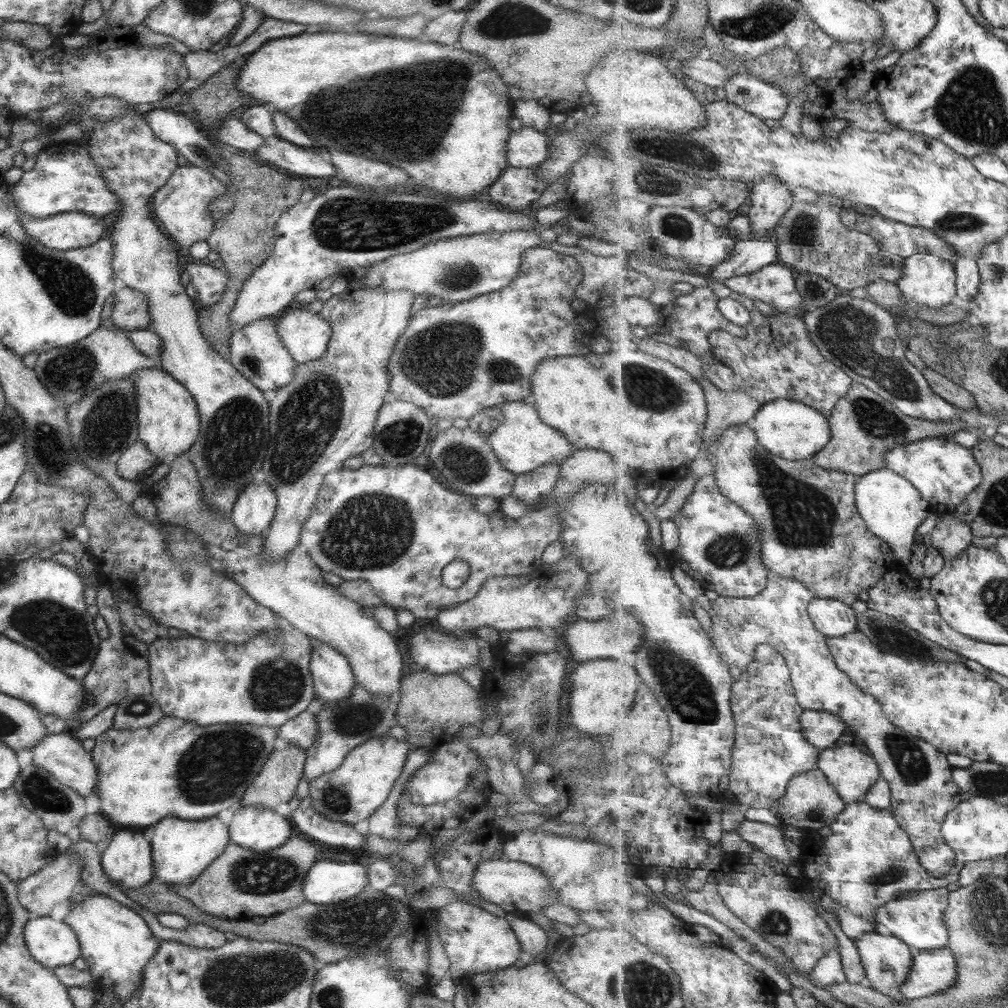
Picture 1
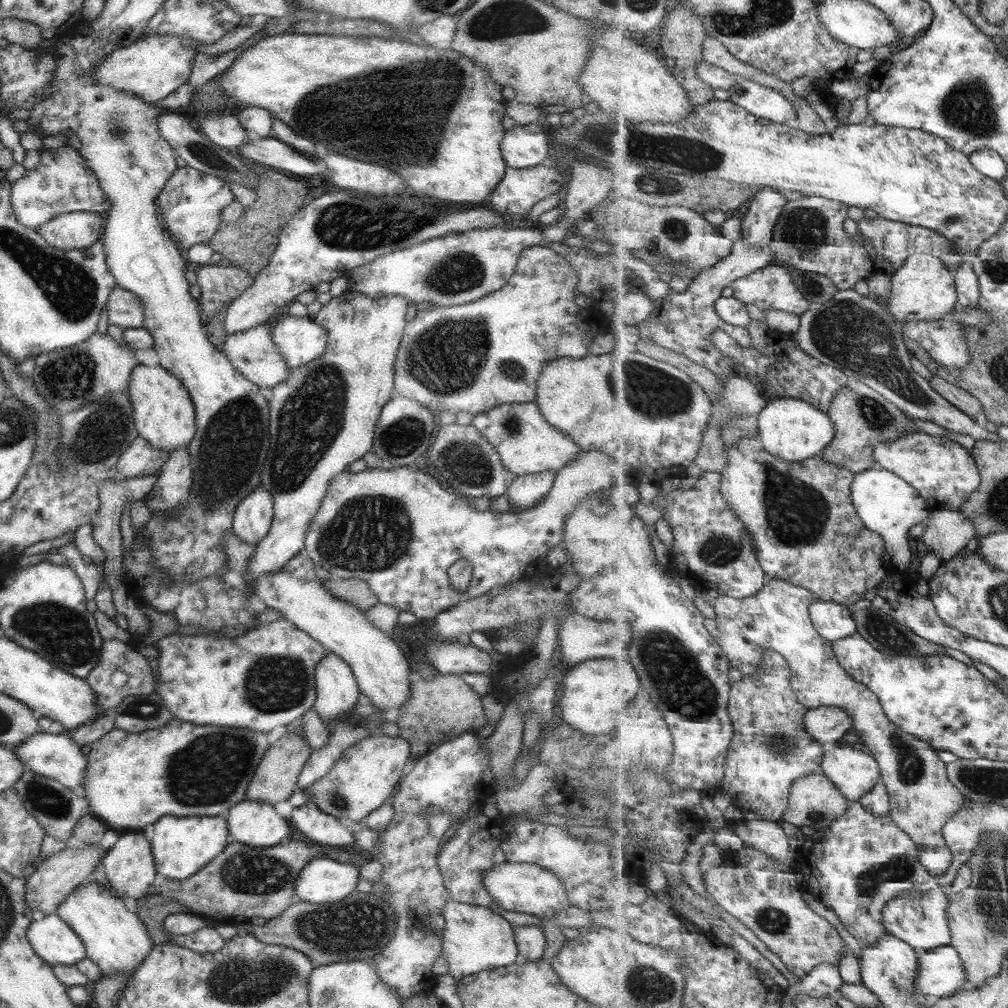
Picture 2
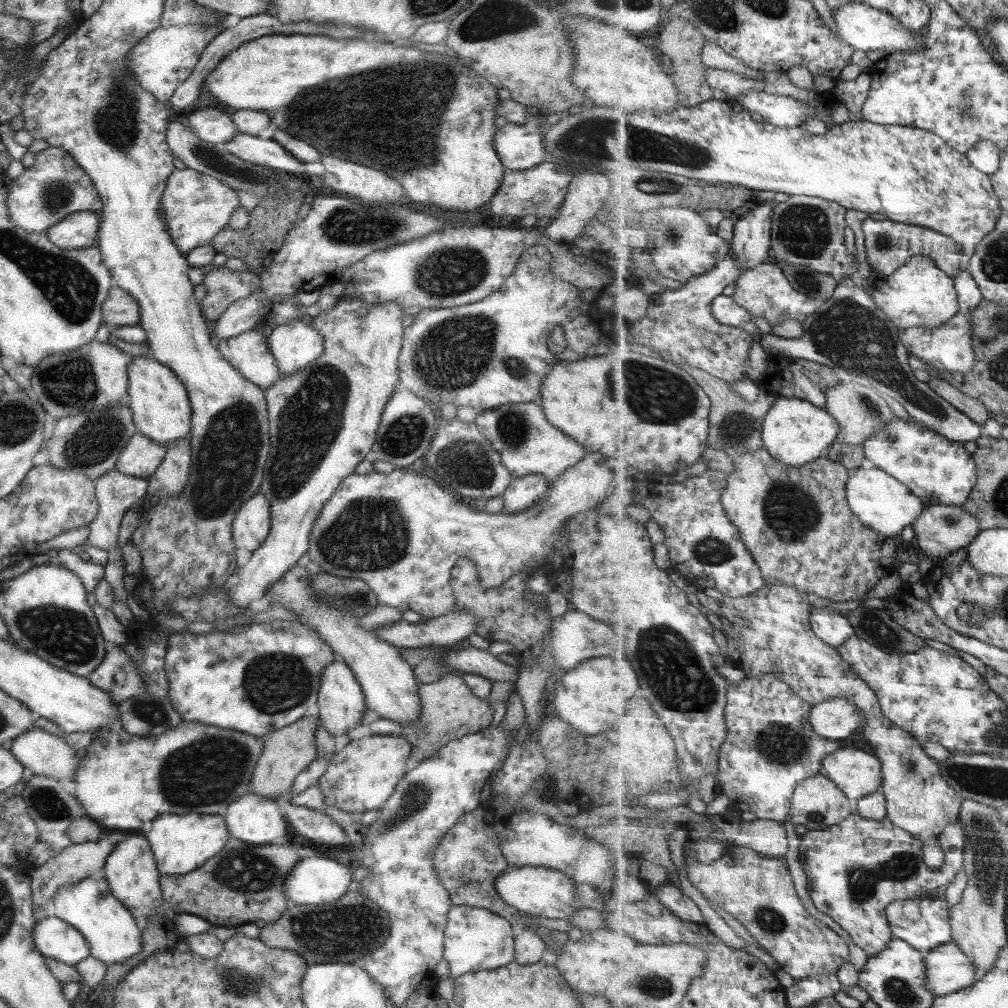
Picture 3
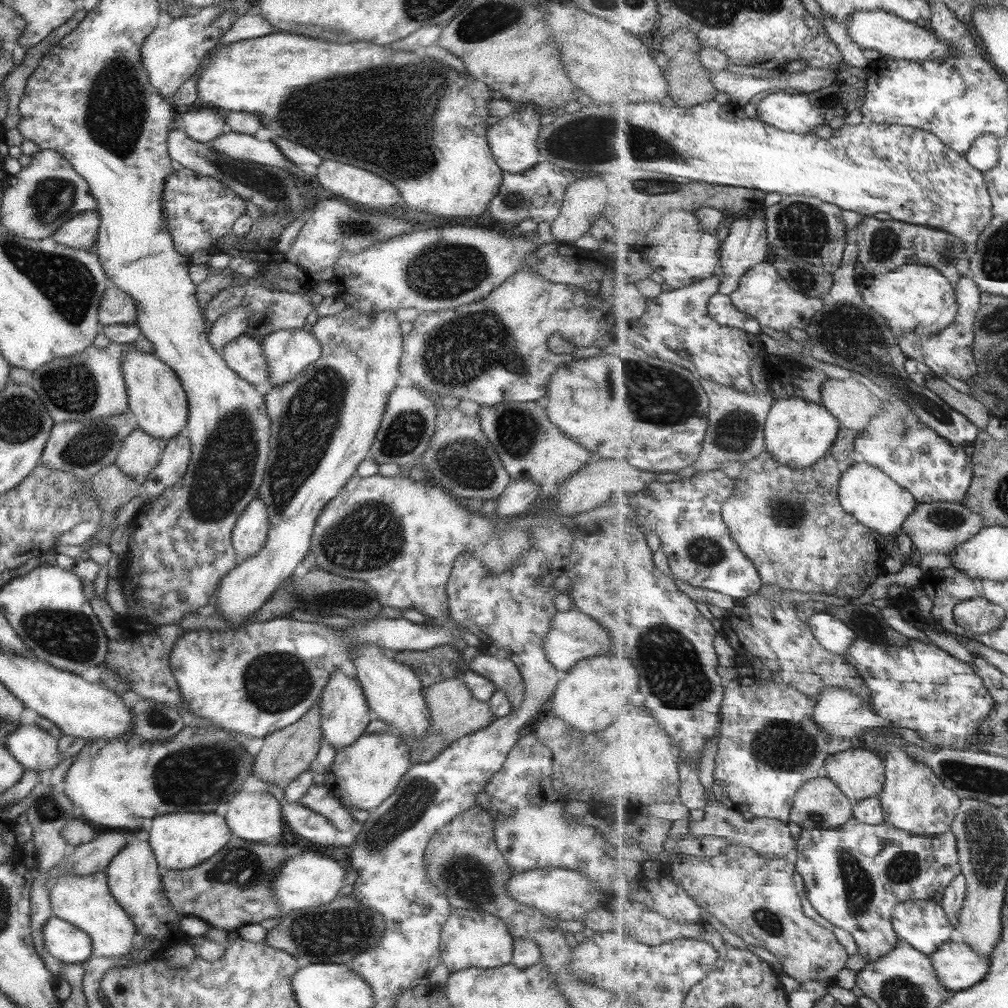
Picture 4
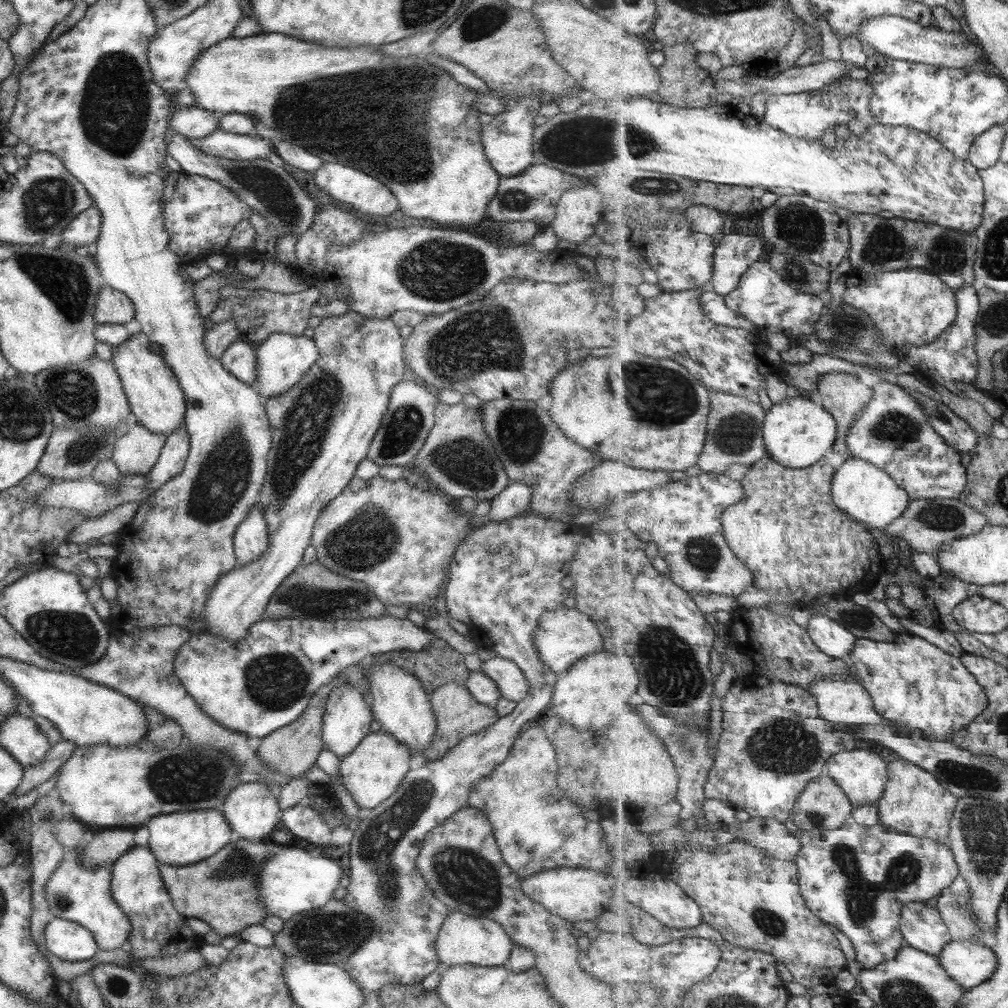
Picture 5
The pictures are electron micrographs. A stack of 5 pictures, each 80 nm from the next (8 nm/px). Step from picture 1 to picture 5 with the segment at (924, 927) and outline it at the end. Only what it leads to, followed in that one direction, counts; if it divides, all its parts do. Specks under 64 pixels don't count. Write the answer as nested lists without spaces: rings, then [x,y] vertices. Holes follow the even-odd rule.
[[[908,902],[902,908],[900,931],[904,933],[905,944],[933,956],[939,956],[951,942],[950,928],[940,910],[923,902]]]

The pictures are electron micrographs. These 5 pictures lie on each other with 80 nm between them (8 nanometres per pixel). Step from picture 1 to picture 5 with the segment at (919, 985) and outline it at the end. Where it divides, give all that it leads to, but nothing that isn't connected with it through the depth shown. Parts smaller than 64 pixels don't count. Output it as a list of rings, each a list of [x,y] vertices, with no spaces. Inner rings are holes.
[[[971,940],[951,941],[938,957],[945,970],[966,989],[987,982],[999,964],[993,949]]]

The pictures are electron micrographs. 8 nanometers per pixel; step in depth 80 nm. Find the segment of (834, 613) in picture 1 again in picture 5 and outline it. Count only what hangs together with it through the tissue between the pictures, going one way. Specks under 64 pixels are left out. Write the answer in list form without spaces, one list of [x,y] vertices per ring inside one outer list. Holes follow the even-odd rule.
[[[813,614],[806,626],[816,645],[829,656],[842,659],[856,647],[855,636],[844,624],[824,614]]]

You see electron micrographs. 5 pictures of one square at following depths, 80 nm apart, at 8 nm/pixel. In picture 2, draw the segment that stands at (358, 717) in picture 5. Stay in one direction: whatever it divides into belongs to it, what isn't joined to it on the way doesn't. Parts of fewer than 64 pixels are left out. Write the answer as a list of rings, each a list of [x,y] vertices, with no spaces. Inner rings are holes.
[[[328,651],[321,661],[317,661],[317,665],[313,667],[313,677],[316,694],[313,706],[318,717],[324,723],[332,722],[332,720],[344,716],[362,698],[355,684],[353,674],[351,674],[350,667],[343,660]]]

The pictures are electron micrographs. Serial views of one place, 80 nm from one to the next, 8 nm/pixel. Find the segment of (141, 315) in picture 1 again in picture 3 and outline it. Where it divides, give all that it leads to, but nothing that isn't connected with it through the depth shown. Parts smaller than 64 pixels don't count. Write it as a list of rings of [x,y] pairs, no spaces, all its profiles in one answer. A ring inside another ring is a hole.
[[[110,286],[100,306],[101,323],[106,328],[138,325],[138,304],[122,288]]]

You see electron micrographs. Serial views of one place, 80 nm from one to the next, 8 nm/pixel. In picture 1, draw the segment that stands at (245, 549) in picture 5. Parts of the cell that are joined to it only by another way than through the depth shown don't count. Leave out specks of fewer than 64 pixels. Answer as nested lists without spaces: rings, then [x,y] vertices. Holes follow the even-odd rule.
[[[249,483],[233,503],[230,522],[245,537],[263,536],[276,505],[273,489],[265,483]]]

